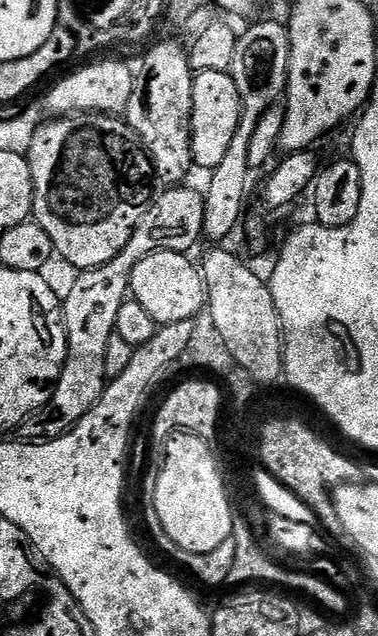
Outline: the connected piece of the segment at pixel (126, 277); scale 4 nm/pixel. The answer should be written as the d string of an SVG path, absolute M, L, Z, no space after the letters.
M171 186L147 206L128 245L124 245L112 261L75 274L70 292L62 299L62 317L66 325L66 363L62 366L62 376L49 403L22 423L20 435L23 440L45 441L60 437L97 405L108 382L104 353L108 353L108 341L115 338L116 317L120 314L120 305L124 305L128 298L132 269L136 269L144 257L157 251L189 252L189 247L196 246L198 239L203 238L204 195L201 190L193 191L186 186Z

